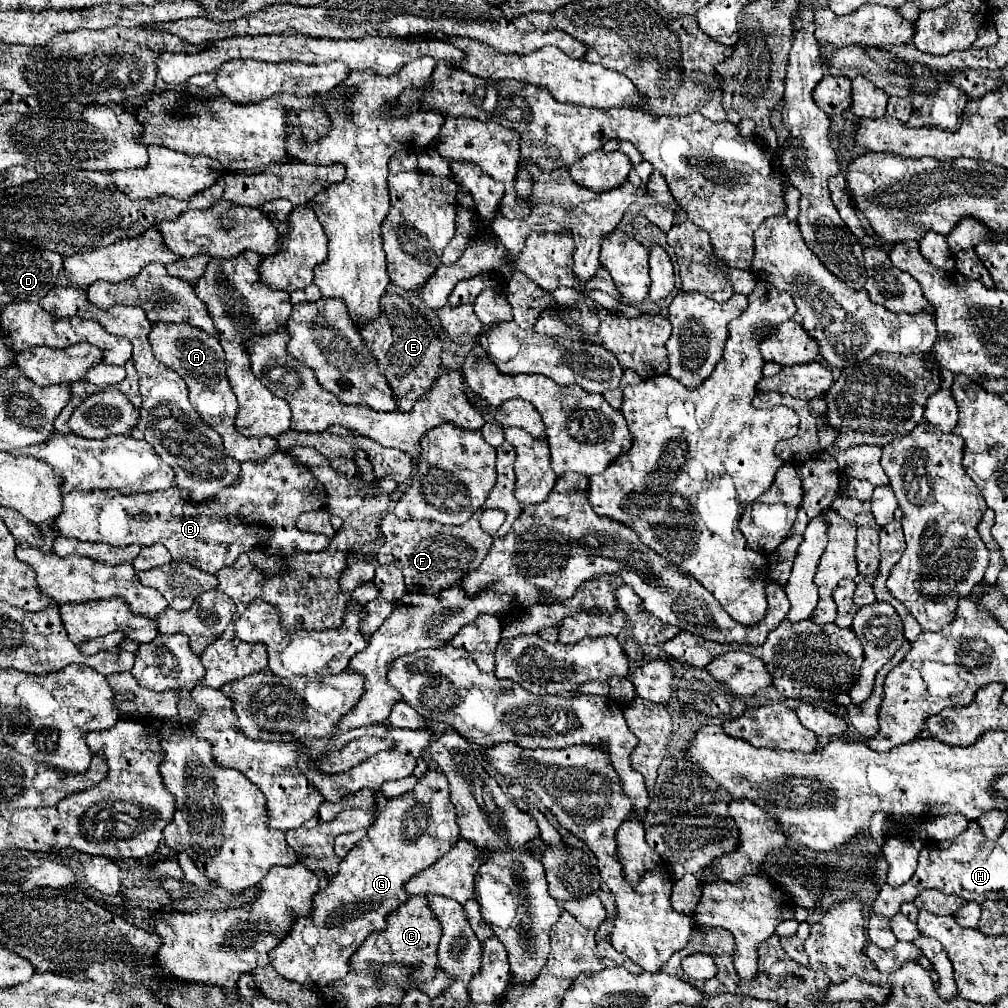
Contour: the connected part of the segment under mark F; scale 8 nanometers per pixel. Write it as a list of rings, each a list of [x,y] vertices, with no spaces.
[[[388,512],[380,524],[384,544],[378,550],[378,564],[392,564],[400,568],[408,592],[436,594],[446,586],[460,582],[466,574],[474,572],[486,558],[494,538],[480,528],[480,512],[474,512],[462,526],[442,526],[440,522],[426,520],[400,520]]]

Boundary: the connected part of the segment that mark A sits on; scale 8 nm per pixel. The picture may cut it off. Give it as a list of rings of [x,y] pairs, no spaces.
[[[152,324],[152,332],[148,334],[154,356],[174,372],[182,376],[190,390],[190,402],[198,410],[200,418],[214,428],[222,440],[228,454],[238,460],[262,460],[262,456],[270,456],[274,452],[276,438],[248,438],[236,430],[234,418],[238,414],[238,400],[226,376],[226,356],[216,336],[206,336],[206,332],[198,332],[198,328],[190,328],[190,324]]]

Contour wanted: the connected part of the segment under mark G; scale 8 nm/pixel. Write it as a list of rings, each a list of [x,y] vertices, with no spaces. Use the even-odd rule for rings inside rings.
[[[428,770],[414,790],[382,804],[366,838],[342,858],[338,874],[314,896],[312,914],[300,916],[288,938],[270,952],[270,966],[282,978],[314,990],[346,976],[348,958],[372,932],[384,930],[390,912],[408,900],[404,884],[444,856],[458,838],[448,780],[442,772]]]

